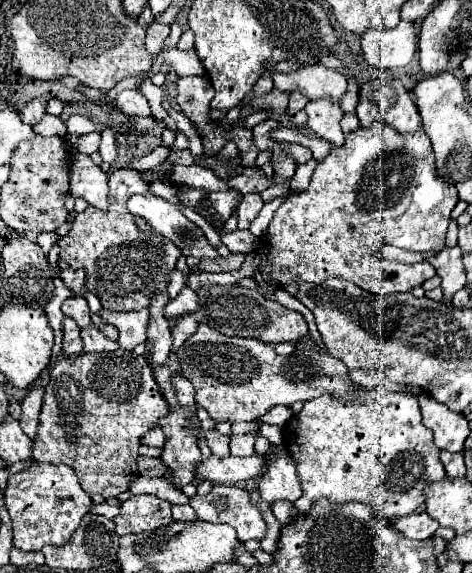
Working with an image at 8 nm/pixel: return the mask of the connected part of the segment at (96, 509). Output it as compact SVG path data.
M92 504L92 510L88 510L88 514L100 514L106 518L114 518L118 514L118 506L110 506L110 504Z

